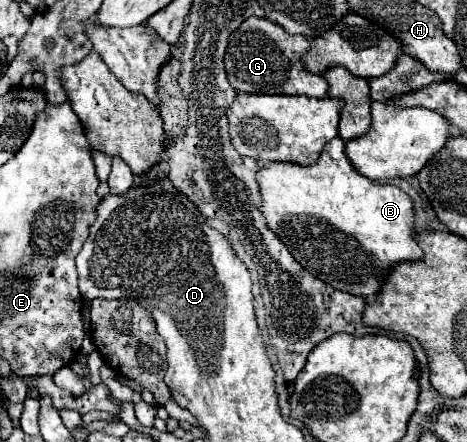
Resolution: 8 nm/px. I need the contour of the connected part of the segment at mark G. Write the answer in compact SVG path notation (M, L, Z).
M248 17L228 37L224 55L224 69L230 85L238 93L270 93L270 95L306 95L326 97L328 83L322 75L306 71L302 65L304 53L310 49L310 41L302 35L290 35L266 17Z

